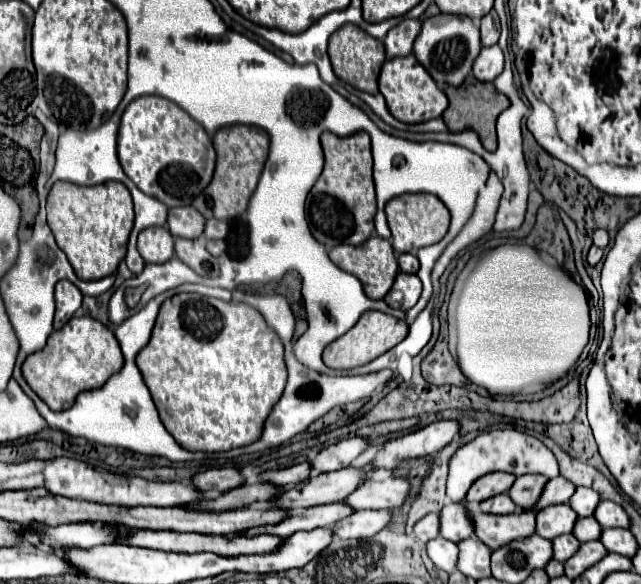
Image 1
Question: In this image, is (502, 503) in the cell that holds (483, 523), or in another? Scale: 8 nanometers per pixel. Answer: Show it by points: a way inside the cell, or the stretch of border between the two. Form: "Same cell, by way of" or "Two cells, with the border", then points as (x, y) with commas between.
Two cells, with the border (476, 507), (479, 508), (480, 511), (483, 511), (484, 513), (494, 515), (507, 515), (518, 511)

